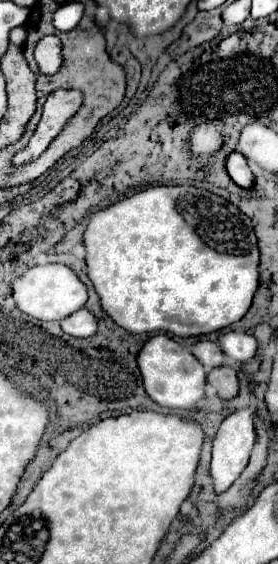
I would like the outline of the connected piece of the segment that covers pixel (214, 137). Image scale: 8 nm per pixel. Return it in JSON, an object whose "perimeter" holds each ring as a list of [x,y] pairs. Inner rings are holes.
{"perimeter":[[[211,122],[199,124],[189,136],[189,152],[193,158],[215,156],[223,146],[223,136]]]}

